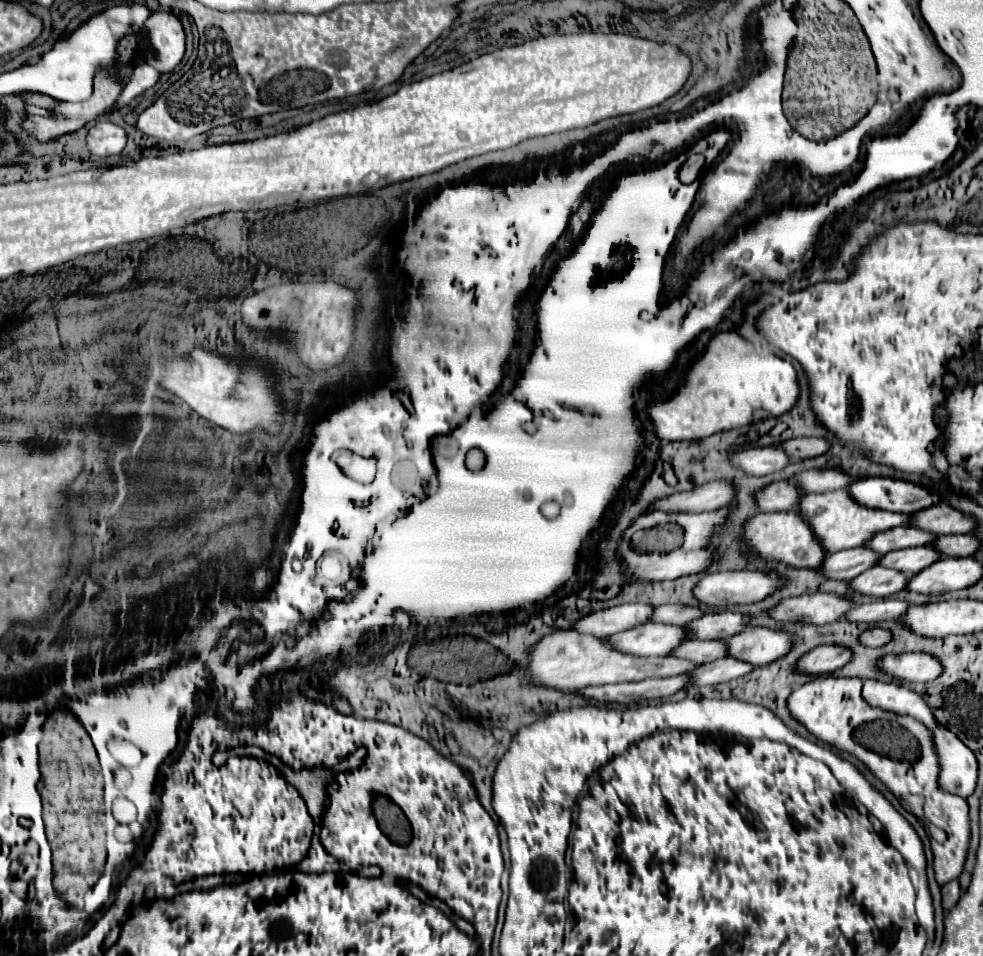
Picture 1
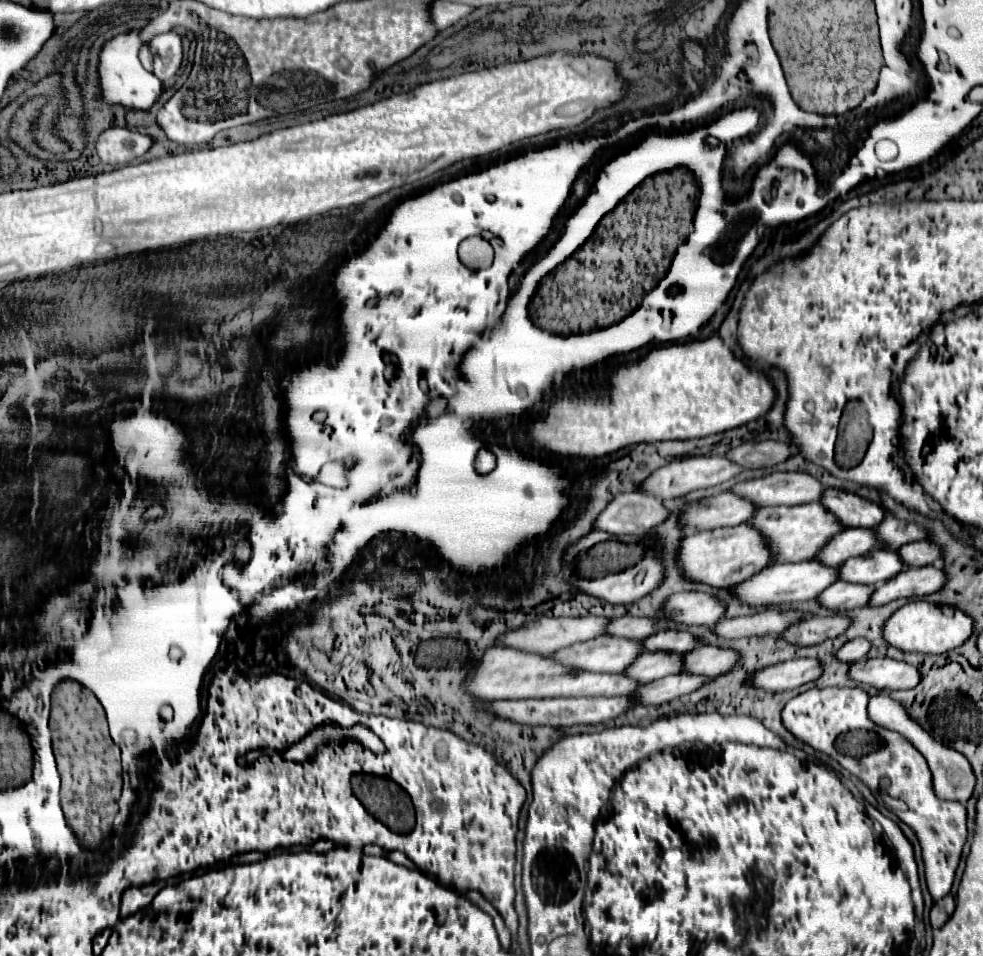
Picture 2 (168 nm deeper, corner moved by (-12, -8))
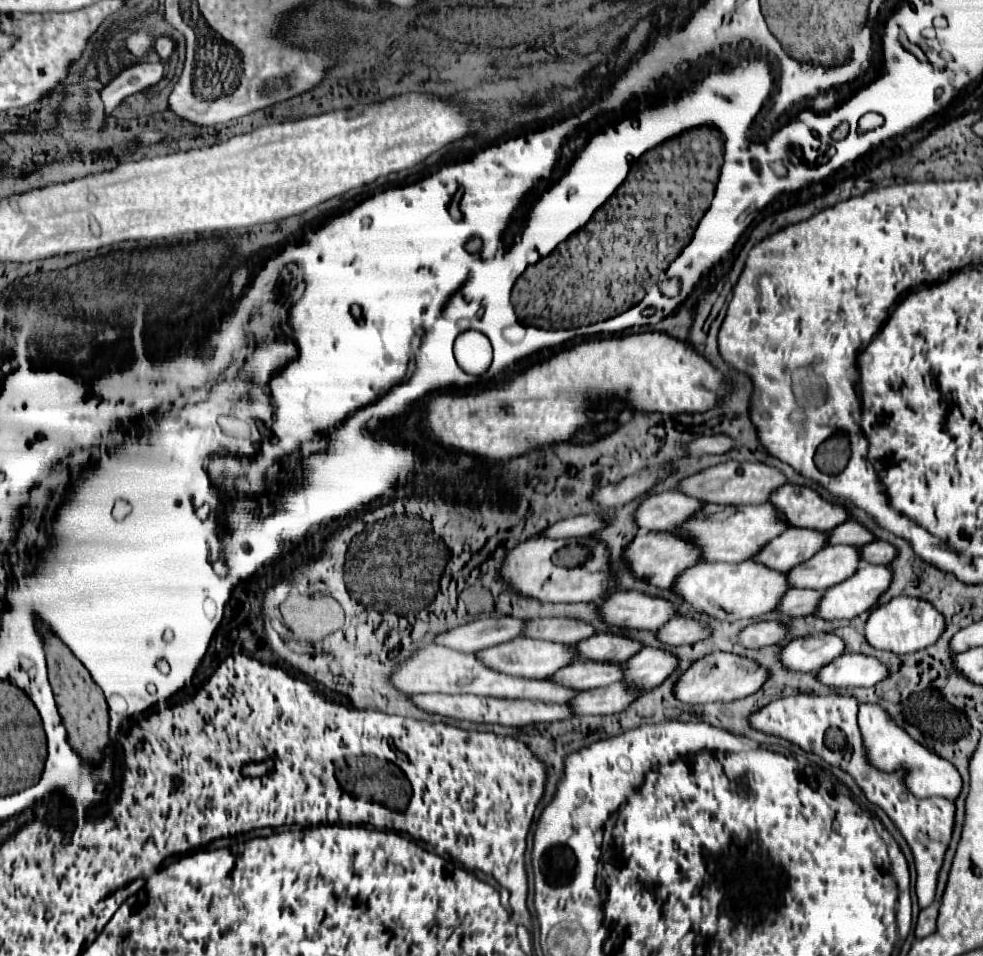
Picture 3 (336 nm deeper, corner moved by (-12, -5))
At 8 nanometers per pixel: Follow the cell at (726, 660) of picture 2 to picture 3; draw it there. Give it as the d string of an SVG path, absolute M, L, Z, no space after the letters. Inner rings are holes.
M644 647L632 661L624 663L624 667L628 669L628 677L624 679L626 683L640 689L654 689L680 667L680 659L666 649Z

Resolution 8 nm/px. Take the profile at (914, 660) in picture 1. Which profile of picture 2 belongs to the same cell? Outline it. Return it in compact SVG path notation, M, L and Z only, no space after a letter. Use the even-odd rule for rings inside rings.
M864 658L850 664L848 678L876 690L906 690L920 682L920 672L914 666L892 658Z

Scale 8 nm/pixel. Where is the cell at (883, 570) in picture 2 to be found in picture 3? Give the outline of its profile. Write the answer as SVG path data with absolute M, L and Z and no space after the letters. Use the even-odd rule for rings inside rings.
M828 545L824 553L808 559L788 573L792 577L792 587L806 589L828 589L850 579L862 565L862 551L854 545Z

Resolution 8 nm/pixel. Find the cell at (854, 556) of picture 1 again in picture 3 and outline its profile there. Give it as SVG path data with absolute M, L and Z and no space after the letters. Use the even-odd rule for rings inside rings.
M756 561L744 563L700 563L696 569L688 569L680 581L672 587L676 593L684 597L696 609L702 609L706 615L716 617L720 621L736 621L736 619L758 619L766 613L772 613L782 597L788 593L788 573L770 569Z

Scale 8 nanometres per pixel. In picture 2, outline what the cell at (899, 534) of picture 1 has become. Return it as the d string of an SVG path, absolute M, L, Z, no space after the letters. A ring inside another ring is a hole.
M844 528L844 532L840 532L840 536L832 536L832 544L828 544L828 548L824 548L824 552L820 552L820 556L816 556L816 560L820 560L820 564L836 566L836 564L844 562L846 558L862 556L874 548L882 548L878 538L874 536L874 530Z

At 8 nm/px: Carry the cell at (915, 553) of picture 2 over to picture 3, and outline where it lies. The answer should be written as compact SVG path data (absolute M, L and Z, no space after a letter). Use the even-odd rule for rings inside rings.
M886 541L868 543L862 547L862 553L864 553L864 561L874 563L874 565L890 565L898 555L896 547L886 543Z

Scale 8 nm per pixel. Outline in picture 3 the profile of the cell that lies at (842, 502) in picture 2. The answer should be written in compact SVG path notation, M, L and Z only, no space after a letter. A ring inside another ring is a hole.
M784 485L774 493L770 503L784 509L784 517L792 521L792 527L832 531L850 519L850 511L844 505L830 503L814 489L804 485Z

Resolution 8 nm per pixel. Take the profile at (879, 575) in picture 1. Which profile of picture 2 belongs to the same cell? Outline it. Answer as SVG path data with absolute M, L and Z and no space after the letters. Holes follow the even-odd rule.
M848 582L830 584L826 592L818 596L818 604L828 610L844 614L854 608L866 606L872 590L874 590L872 586L864 586L864 584L848 584Z

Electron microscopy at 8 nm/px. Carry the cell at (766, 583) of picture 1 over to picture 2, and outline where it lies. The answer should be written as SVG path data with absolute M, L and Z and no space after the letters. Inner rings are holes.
M682 592L672 594L664 604L662 612L666 618L686 626L712 626L722 618L724 606L718 598L704 592Z

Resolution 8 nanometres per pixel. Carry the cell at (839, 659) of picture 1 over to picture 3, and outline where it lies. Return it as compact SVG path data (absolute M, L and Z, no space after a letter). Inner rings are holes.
M712 653L700 661L696 661L678 681L674 687L674 693L680 701L690 703L690 705L704 705L704 703L714 703L714 701L734 701L748 697L756 693L766 679L770 677L770 671L756 661L732 653Z

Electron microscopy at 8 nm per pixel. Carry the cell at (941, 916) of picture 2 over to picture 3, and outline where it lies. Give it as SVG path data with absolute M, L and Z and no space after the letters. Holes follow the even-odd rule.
M928 905L926 909L922 909L916 923L916 939L936 933L936 919L938 919L938 907Z

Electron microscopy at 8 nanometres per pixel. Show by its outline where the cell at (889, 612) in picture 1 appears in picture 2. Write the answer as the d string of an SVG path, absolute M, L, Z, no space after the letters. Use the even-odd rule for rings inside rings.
M834 614L834 616L810 616L808 620L800 620L796 628L788 628L784 636L778 636L780 640L788 644L802 644L802 646L812 646L820 644L826 638L834 638L842 634L850 626L850 620L846 616Z

